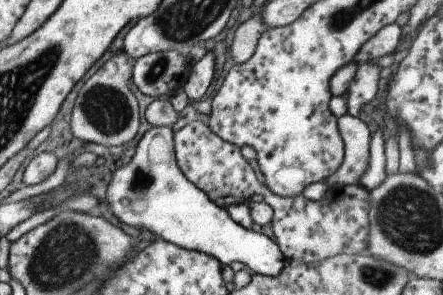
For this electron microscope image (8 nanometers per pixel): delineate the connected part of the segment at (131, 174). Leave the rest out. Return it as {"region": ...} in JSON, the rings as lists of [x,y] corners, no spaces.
{"region":[[[171,125],[149,127],[139,138],[131,161],[111,176],[106,201],[113,214],[135,228],[143,228],[157,238],[211,255],[221,265],[241,262],[253,273],[274,277],[285,258],[267,236],[233,222],[228,212],[208,199],[201,189],[183,176],[173,155]]]}

